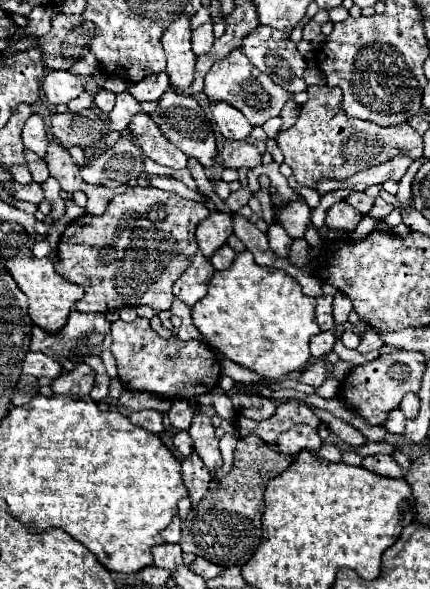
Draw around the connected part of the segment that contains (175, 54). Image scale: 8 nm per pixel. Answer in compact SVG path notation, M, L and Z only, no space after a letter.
M181 16L177 22L165 30L163 38L163 50L167 54L167 74L171 80L171 86L177 90L185 90L193 82L195 72L195 54L191 50L191 28L189 18Z

